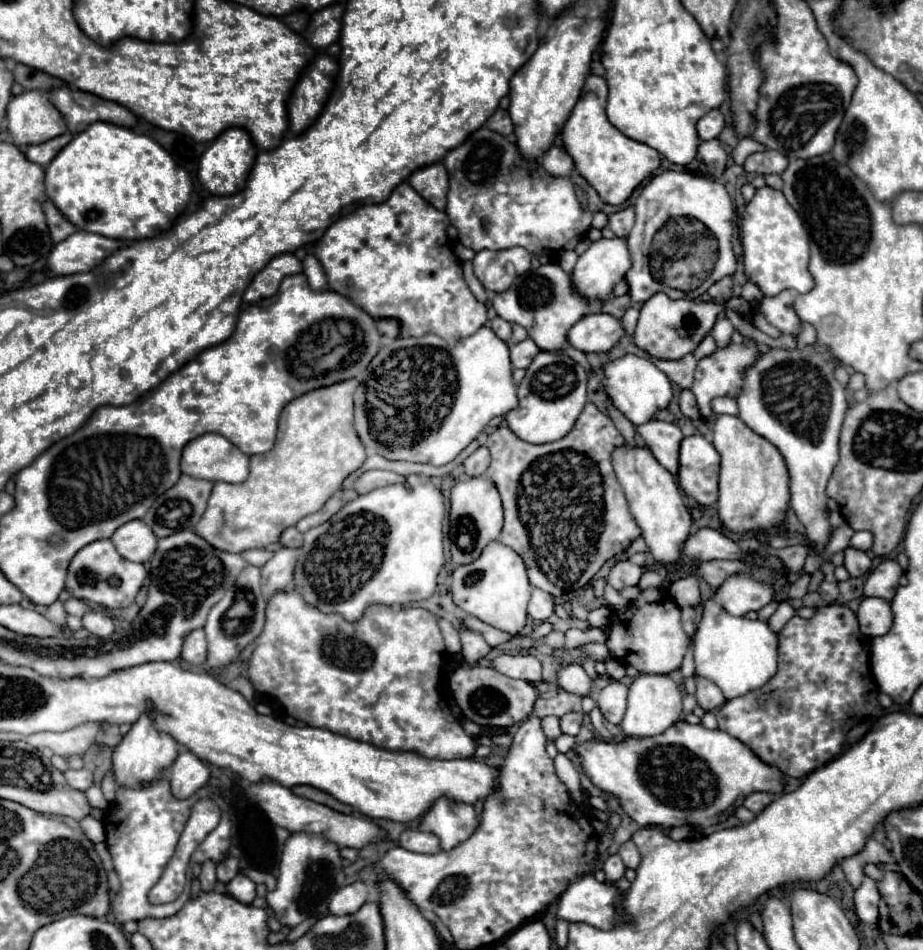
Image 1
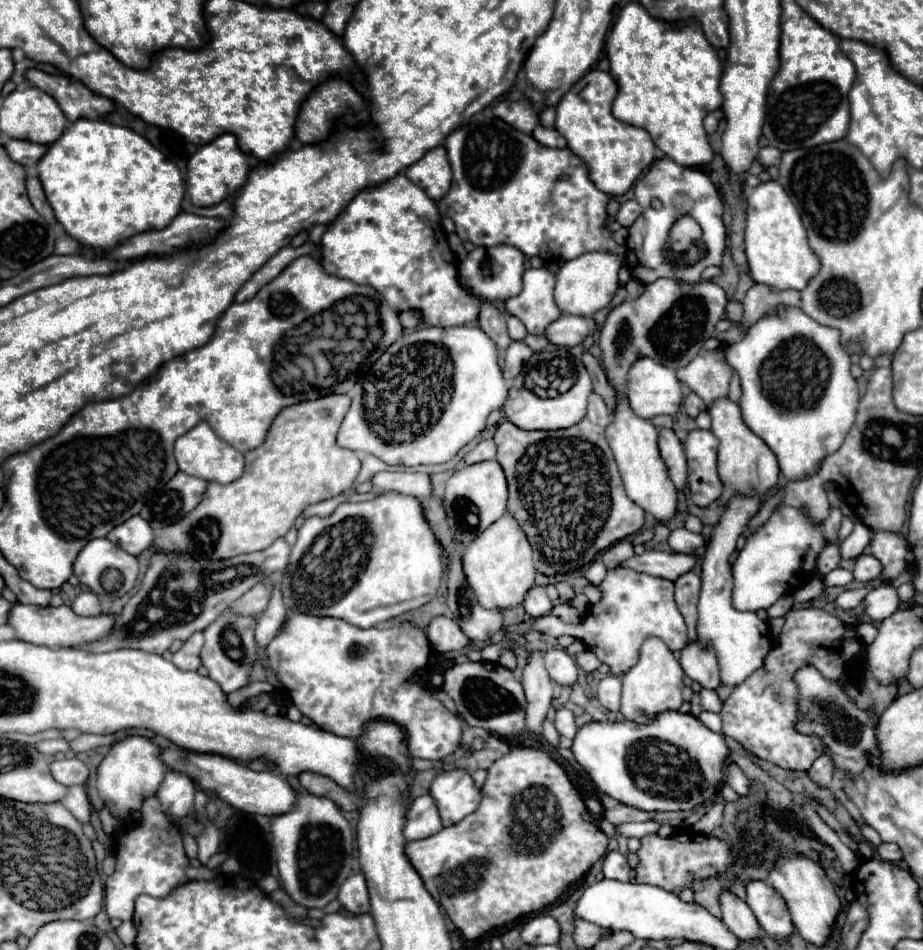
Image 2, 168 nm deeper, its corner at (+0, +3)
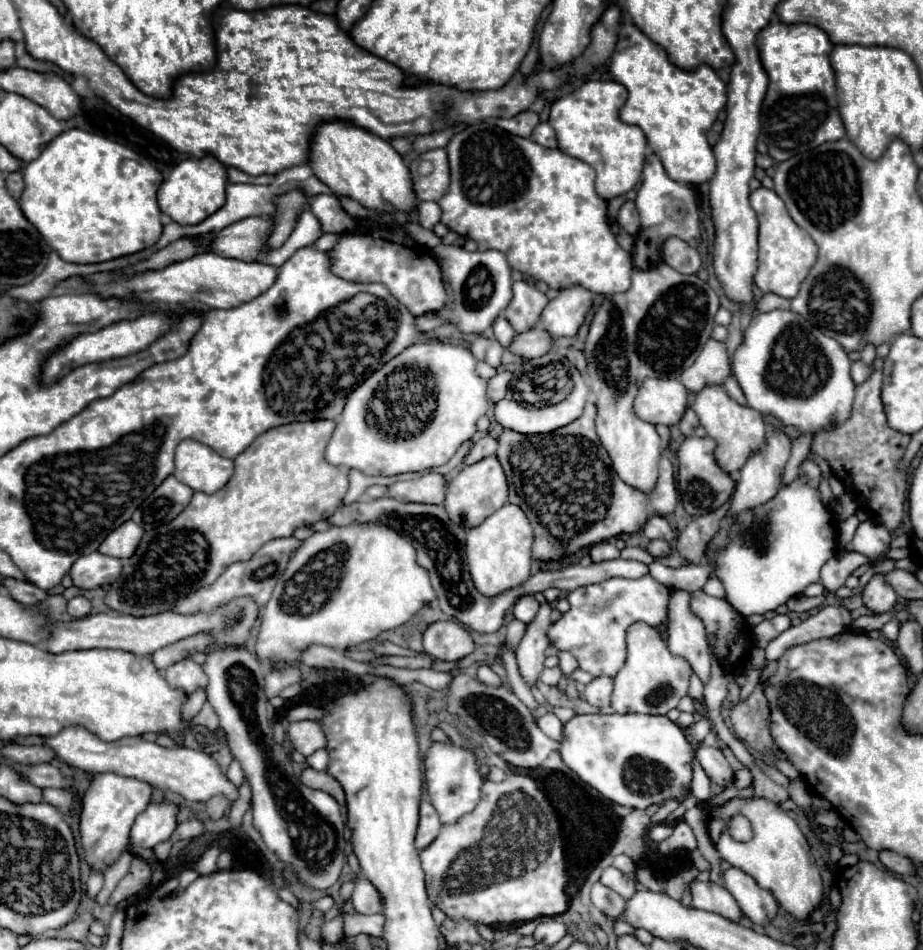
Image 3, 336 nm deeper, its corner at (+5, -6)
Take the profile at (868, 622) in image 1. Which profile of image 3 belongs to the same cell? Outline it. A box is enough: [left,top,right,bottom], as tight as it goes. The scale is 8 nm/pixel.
[864,573,898,613]

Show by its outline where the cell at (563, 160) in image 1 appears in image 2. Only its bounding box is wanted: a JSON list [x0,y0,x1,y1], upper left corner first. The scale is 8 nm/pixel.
[531,124,567,148]

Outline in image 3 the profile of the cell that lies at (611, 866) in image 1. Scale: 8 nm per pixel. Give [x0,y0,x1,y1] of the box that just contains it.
[600,867,636,899]

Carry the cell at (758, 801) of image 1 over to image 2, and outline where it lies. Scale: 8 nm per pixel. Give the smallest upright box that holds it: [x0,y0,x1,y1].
[725,764,749,796]

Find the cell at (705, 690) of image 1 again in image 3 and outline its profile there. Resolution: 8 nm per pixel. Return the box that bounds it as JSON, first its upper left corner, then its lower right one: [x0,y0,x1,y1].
[666,589,710,683]

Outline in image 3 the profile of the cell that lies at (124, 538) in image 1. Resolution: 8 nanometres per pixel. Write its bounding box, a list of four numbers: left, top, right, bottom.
[98,521,144,559]

